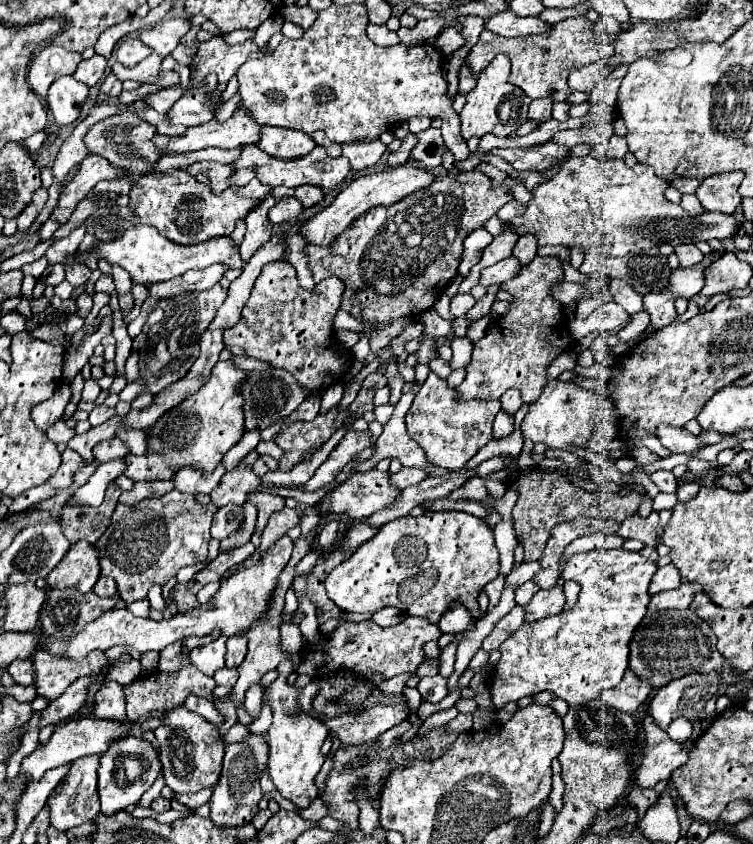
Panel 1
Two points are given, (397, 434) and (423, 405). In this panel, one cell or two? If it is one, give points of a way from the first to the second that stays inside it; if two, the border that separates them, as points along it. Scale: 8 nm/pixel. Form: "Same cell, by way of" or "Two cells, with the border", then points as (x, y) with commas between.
Two cells, with the border (420, 388), (409, 412), (406, 414), (405, 423), (407, 433), (409, 433), (411, 439), (414, 439), (423, 448), (431, 465)

